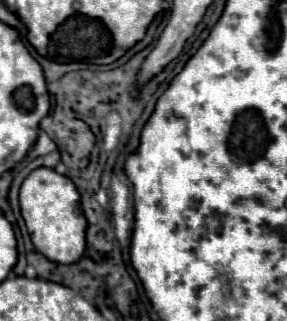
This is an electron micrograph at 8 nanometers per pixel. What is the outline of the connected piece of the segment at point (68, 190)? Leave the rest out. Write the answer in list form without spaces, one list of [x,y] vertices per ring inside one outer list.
[[[51,168],[33,170],[21,186],[19,202],[31,240],[43,256],[59,264],[73,264],[83,256],[87,220],[79,206],[79,192],[67,176],[61,176]]]

